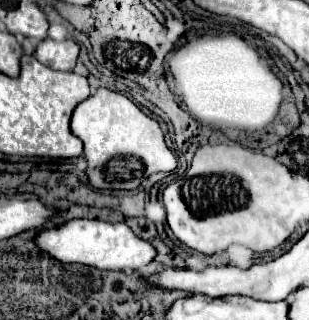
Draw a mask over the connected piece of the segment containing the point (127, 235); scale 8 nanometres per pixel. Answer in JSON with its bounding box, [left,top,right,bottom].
[35,219,157,271]

